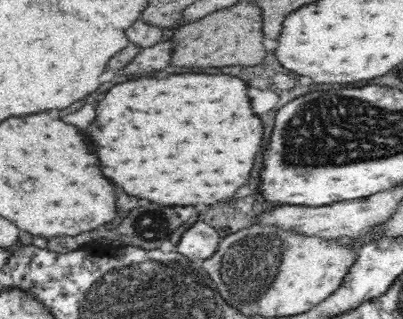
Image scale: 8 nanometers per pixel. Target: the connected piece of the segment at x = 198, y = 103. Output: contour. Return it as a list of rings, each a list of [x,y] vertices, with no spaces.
[[[171,74],[167,78],[137,78],[127,80],[123,84],[115,84],[107,90],[103,100],[97,104],[95,120],[83,130],[87,144],[91,144],[91,152],[99,160],[99,172],[111,184],[119,186],[125,194],[155,202],[159,206],[189,206],[189,204],[213,204],[223,202],[233,196],[233,192],[245,184],[249,170],[253,166],[255,152],[261,144],[261,122],[249,108],[249,98],[245,96],[245,84],[233,76],[209,76],[209,74]]]

